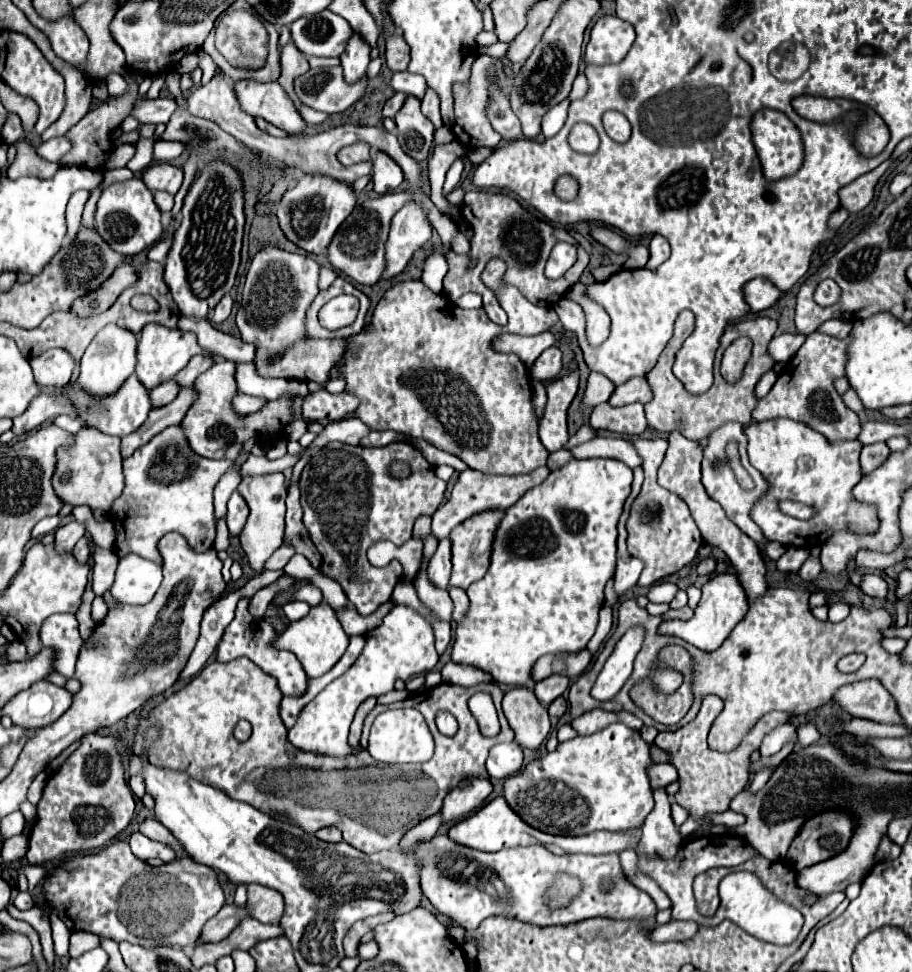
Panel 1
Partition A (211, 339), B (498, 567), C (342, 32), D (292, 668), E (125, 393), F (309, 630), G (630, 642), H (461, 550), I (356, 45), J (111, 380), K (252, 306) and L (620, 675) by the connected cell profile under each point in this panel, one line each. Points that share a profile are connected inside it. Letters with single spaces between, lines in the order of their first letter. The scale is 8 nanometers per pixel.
A
B
C
D
E
F
G L
H
I
J
K

